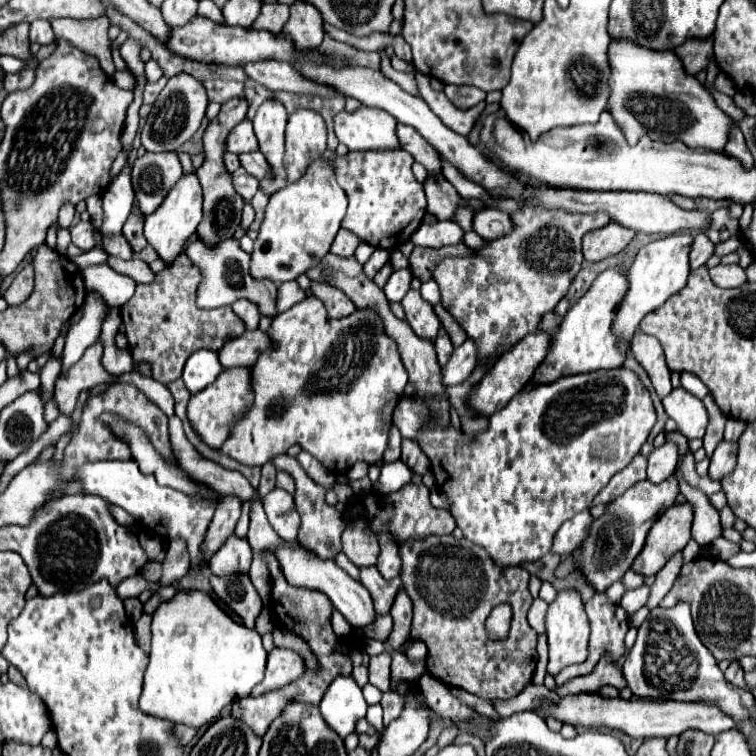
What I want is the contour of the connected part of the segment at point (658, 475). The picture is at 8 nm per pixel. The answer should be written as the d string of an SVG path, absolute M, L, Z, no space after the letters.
M667 441L663 447L653 449L649 455L649 467L647 467L647 479L651 483L663 483L675 473L677 465L677 445Z

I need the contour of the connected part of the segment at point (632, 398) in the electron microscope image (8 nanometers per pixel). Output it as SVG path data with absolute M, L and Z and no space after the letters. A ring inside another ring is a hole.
M619 367L619 369L611 369L611 371L591 371L591 373L559 377L557 381L547 383L547 385L527 387L521 393L517 393L507 403L507 407L503 407L501 411L491 415L487 431L483 431L479 435L467 435L463 431L457 431L453 425L441 427L437 423L437 417L431 413L431 409L423 401L415 401L415 399L407 399L407 397L403 397L399 401L399 405L395 407L393 425L399 429L401 437L417 441L421 451L429 457L431 471L433 471L433 477L437 481L437 487L439 487L441 493L447 495L447 499L449 499L449 513L455 517L457 527L463 531L463 537L469 539L471 543L483 547L487 551L487 555L493 559L495 565L499 565L499 567L515 567L515 565L523 565L523 563L529 563L529 561L537 561L537 559L541 559L543 555L547 555L551 551L551 541L555 537L555 529L559 529L559 525L563 521L571 519L575 513L581 513L581 511L589 509L591 501L595 499L595 493L599 493L615 473L619 473L621 469L625 469L633 461L633 457L639 453L641 445L647 441L649 431L651 431L653 423L655 423L655 417L657 415L655 415L649 391L643 387L639 377L633 371Z

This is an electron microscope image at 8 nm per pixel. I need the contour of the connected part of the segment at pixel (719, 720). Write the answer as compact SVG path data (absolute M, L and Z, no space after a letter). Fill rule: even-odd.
M583 693L583 695L569 695L563 697L559 705L553 705L549 701L543 701L539 711L545 715L551 715L555 719L561 719L563 723L571 725L585 725L585 727L597 727L597 725L607 725L611 729L619 729L627 733L629 737L635 739L651 739L651 737L673 737L681 735L687 729L703 731L709 735L719 735L723 731L735 729L735 721L719 709L717 703L707 703L707 701L693 701L693 703L677 703L677 701L655 701L655 699L607 699L597 693Z

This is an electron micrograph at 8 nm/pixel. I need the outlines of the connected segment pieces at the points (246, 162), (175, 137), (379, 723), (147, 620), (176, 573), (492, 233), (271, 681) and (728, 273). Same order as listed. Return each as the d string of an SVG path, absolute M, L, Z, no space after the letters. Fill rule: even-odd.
M259 151L241 153L241 155L239 155L239 163L241 163L241 167L243 167L247 173L255 175L257 179L259 179L259 177L267 177L267 161L265 161L265 157L263 157Z
M181 73L175 75L167 81L165 89L157 97L147 123L141 129L141 145L149 153L159 153L159 151L177 151L185 141L193 137L193 133L199 129L201 119L205 117L207 109L207 93L199 81L195 81L191 75Z
M379 703L369 705L365 717L377 731L382 731L384 729L383 709Z
M147 613L141 615L141 619L135 623L135 639L143 651L149 653L151 647L151 617Z
M183 539L169 541L167 557L163 561L163 577L161 577L161 583L163 585L169 585L169 583L179 581L181 577L187 575L189 567L191 567L191 561L189 561L187 543Z
M483 207L473 213L473 229L485 241L493 241L511 231L511 219L505 211L499 211L493 207Z
M275 647L267 657L265 679L251 691L251 695L257 697L271 689L289 685L291 681L297 681L303 673L305 673L305 661L293 649Z
M717 265L709 269L709 275L717 287L741 287L747 281L745 271L739 265Z

